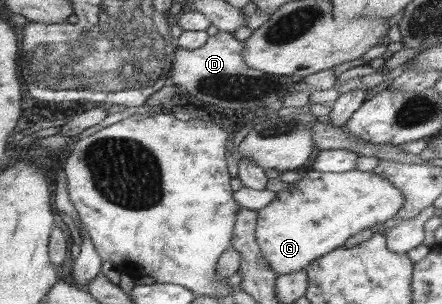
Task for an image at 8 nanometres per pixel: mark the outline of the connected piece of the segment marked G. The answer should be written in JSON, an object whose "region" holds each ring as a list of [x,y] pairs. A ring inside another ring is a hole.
{"region":[[[306,170],[303,175],[304,178],[299,182],[293,182],[293,188],[277,192],[275,200],[258,211],[257,241],[267,262],[270,262],[271,269],[279,275],[303,271],[315,260],[322,259],[329,252],[342,248],[348,238],[361,230],[381,224],[391,224],[397,220],[398,212],[403,203],[406,203],[402,190],[375,172]]]}

